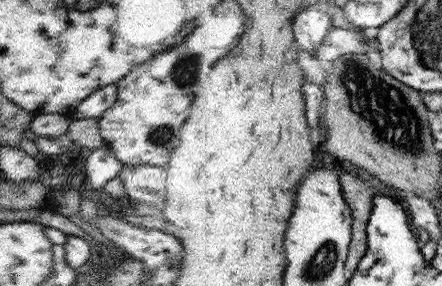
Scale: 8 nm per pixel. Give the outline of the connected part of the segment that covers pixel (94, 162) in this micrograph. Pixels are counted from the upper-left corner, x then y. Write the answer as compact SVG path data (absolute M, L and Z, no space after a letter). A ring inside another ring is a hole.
M106 146L96 148L92 152L86 160L84 169L82 176L87 176L91 187L101 191L111 179L122 174L124 165L118 161L113 150Z

